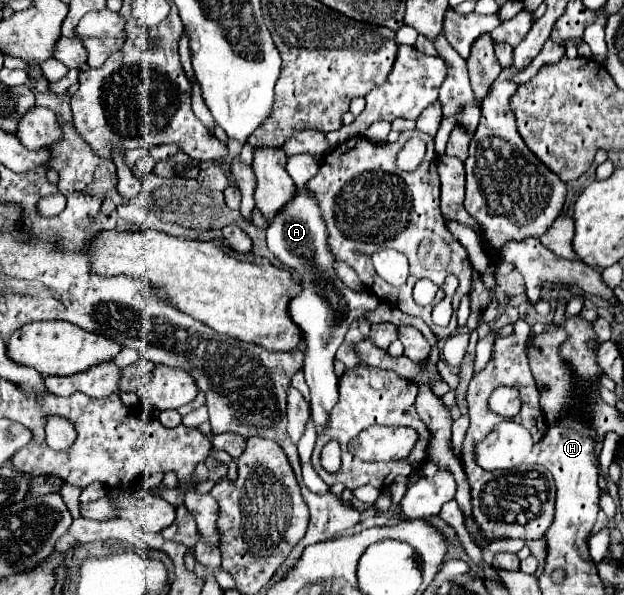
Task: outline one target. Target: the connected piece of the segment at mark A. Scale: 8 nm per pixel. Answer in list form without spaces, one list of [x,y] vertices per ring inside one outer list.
[[[307,183],[297,185],[291,203],[287,203],[287,207],[283,207],[283,211],[279,211],[275,219],[271,219],[271,225],[267,227],[267,247],[285,269],[291,269],[297,275],[301,285],[301,293],[291,299],[287,311],[291,315],[291,321],[299,327],[303,335],[303,373],[311,389],[309,403],[313,407],[313,421],[317,423],[317,433],[323,433],[329,411],[339,399],[339,381],[333,373],[335,351],[343,343],[349,325],[365,311],[375,309],[379,305],[379,299],[369,291],[351,291],[337,277],[335,257],[331,255],[331,247],[327,247],[327,225],[323,223],[319,201],[315,199],[315,193],[307,187]]]

